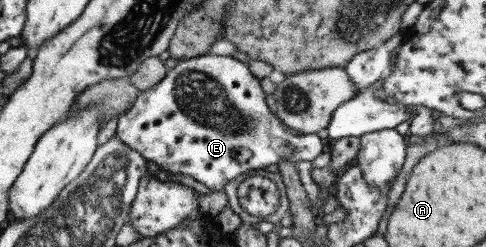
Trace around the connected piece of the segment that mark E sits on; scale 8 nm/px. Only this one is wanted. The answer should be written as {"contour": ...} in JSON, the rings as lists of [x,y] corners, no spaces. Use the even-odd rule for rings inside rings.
{"contour":[[[208,52],[177,61],[153,88],[140,91],[132,105],[116,119],[114,136],[146,161],[154,162],[171,173],[172,177],[191,176],[212,191],[222,190],[227,182],[247,170],[277,165],[280,160],[295,164],[301,160],[311,161],[327,145],[316,134],[296,135],[296,132],[285,131],[282,122],[267,108],[259,79],[251,75],[247,65],[229,56],[210,55]]]}

